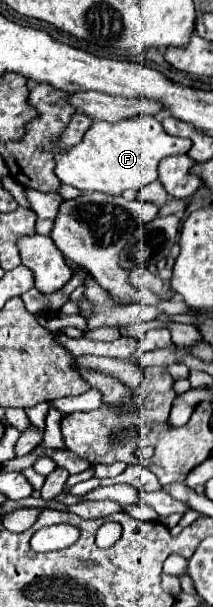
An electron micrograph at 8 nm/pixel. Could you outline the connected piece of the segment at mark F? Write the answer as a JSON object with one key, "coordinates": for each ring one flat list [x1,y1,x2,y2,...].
{"coordinates":[[151,115,123,119,119,123,93,121,85,139,63,155,55,155,55,175,61,183,81,191,121,195,125,189,141,191,157,179,157,165,167,155,183,155,191,149,191,139,169,135]]}

